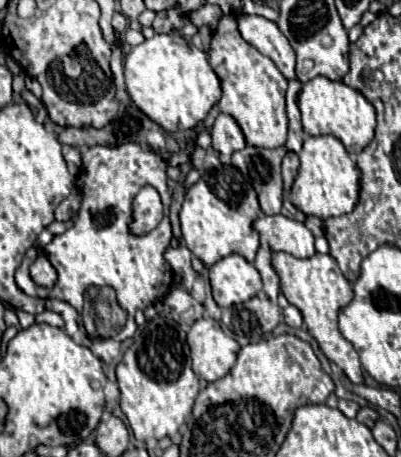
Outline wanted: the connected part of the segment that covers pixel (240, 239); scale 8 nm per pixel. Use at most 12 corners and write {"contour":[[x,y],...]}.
{"contour":[[235,166],[185,194],[183,240],[205,266],[253,262],[263,212]]}

